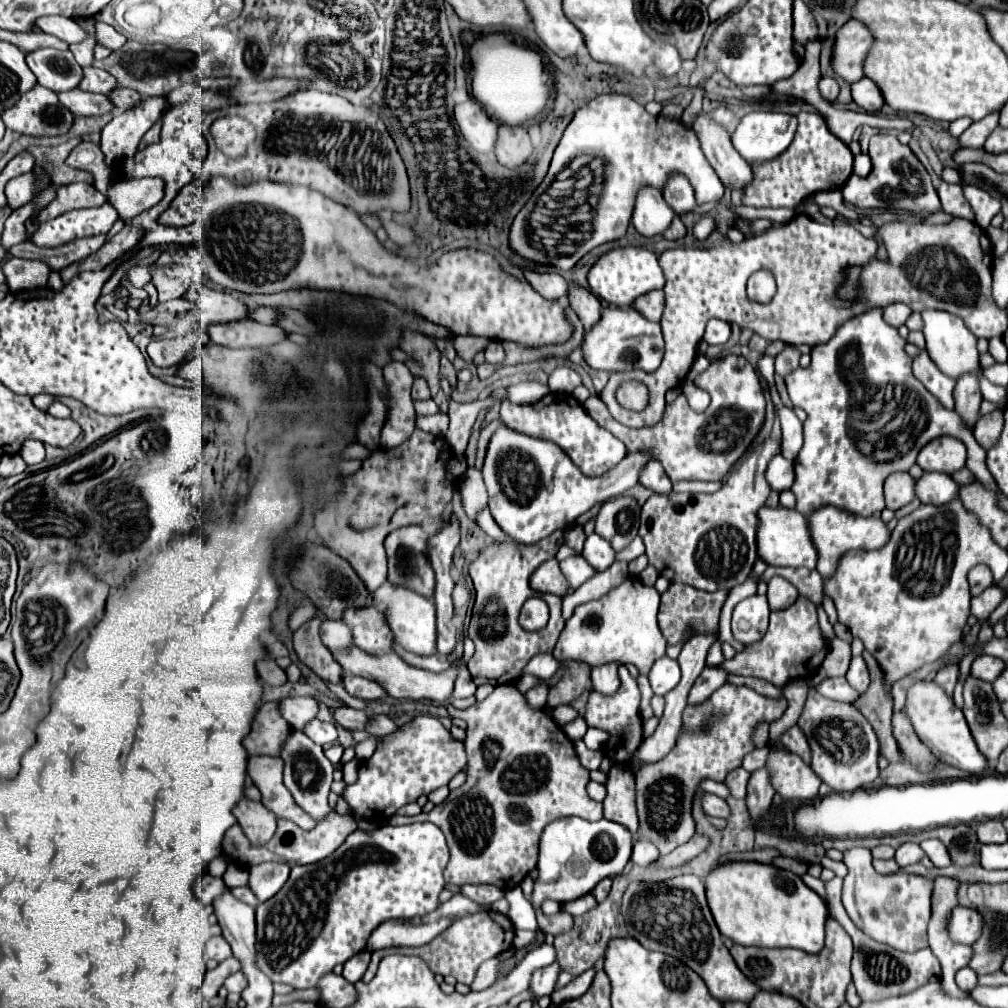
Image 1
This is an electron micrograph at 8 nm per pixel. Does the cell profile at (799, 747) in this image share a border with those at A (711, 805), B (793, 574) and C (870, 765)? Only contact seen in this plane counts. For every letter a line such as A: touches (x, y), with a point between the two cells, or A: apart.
A: apart
B: apart
C: touches (806, 742)

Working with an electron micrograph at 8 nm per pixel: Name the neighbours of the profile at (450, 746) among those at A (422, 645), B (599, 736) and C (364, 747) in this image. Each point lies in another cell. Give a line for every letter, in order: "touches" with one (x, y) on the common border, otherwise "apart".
A: apart
B: apart
C: touches (371, 754)

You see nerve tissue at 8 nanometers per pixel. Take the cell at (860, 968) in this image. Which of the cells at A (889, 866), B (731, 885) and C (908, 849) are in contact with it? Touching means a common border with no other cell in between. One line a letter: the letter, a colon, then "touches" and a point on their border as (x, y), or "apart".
A: apart
B: touches (827, 907)
C: apart

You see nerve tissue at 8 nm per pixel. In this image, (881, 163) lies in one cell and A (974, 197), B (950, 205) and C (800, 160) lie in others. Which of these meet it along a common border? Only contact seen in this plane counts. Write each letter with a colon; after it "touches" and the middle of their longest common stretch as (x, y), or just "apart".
A: apart
B: touches (939, 199)
C: touches (846, 181)

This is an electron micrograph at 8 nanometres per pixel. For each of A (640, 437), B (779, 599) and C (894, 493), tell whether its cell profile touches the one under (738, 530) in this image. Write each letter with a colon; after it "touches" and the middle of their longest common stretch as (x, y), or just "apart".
A: touches (736, 463)
B: apart
C: apart

